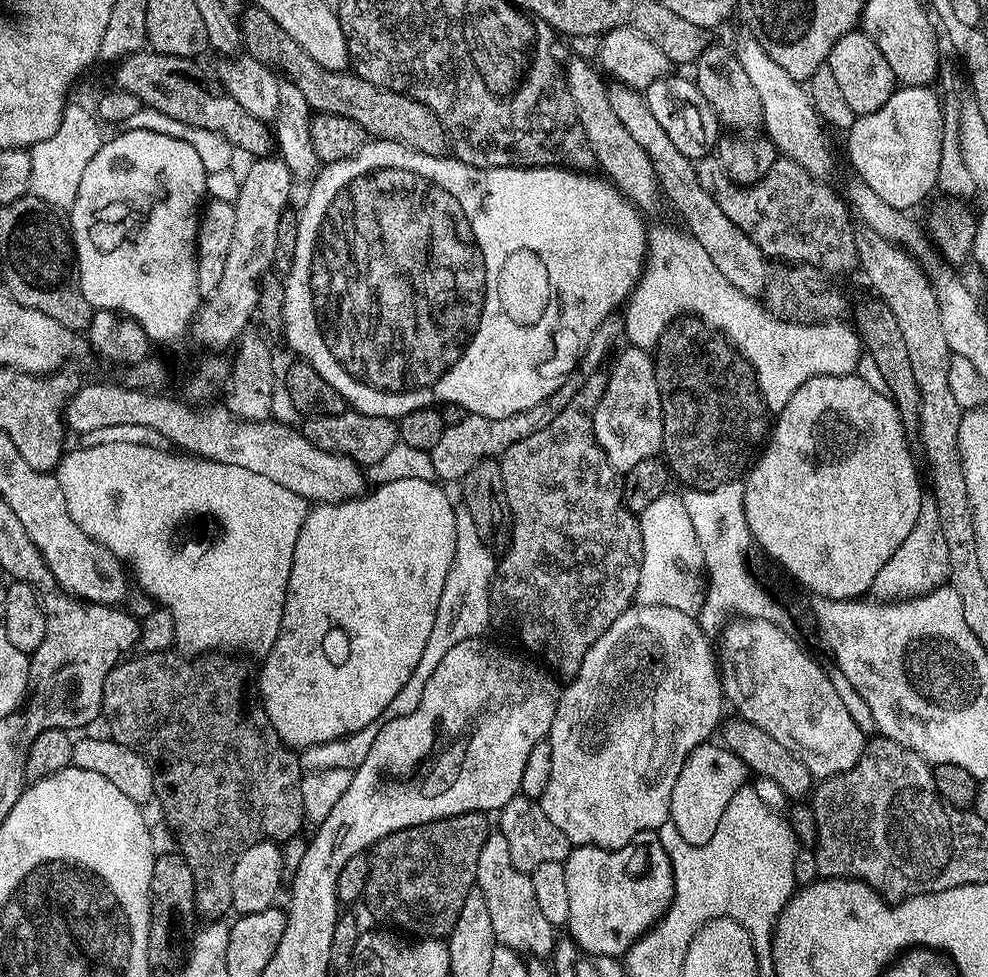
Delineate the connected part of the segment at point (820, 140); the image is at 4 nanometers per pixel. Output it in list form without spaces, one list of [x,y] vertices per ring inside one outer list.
[[[747,34],[741,36],[736,44],[734,43],[734,51],[742,64],[742,70],[757,91],[758,100],[762,105],[763,131],[781,157],[800,164],[811,176],[827,177],[827,172],[832,168],[832,148],[824,137],[825,129],[820,117],[816,115],[805,85],[790,78],[790,74],[786,74],[786,70],[782,70],[782,66],[778,66],[778,62],[774,62],[766,54],[756,39]]]

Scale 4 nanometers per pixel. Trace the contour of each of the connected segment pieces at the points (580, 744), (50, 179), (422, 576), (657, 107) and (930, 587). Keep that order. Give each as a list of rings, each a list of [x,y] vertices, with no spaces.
[[[636,604],[626,609],[590,646],[586,658],[582,658],[582,666],[578,674],[567,681],[566,687],[560,692],[560,701],[554,714],[552,728],[547,734],[550,746],[550,782],[546,782],[546,790],[540,795],[538,803],[566,834],[566,838],[572,845],[592,844],[595,848],[621,848],[629,844],[640,832],[656,832],[669,823],[669,812],[671,810],[671,791],[674,790],[675,780],[683,768],[687,756],[691,754],[696,745],[705,743],[712,731],[717,731],[721,723],[720,700],[722,704],[722,689],[720,686],[720,674],[718,671],[718,660],[714,655],[714,648],[708,645],[709,637],[702,631],[696,616],[682,614],[682,610],[670,610],[666,606],[646,606]]]
[[[69,103],[62,114],[62,122],[58,122],[58,130],[54,130],[54,134],[50,134],[50,138],[32,145],[28,152],[29,178],[27,191],[41,204],[46,204],[53,210],[71,209],[78,192],[78,182],[82,180],[82,170],[86,170],[90,158],[94,158],[94,154],[98,154],[100,149],[102,135],[100,136],[99,127],[101,128],[101,125],[91,107],[83,108],[80,104]]]
[[[403,478],[396,482],[386,482],[379,486],[373,487],[367,494],[361,494],[351,500],[341,500],[339,504],[316,504],[315,507],[305,515],[302,526],[300,527],[300,533],[296,538],[296,545],[292,550],[292,565],[288,568],[290,570],[290,578],[288,579],[288,589],[284,595],[284,613],[280,616],[280,623],[278,625],[278,631],[280,633],[276,636],[276,641],[272,644],[272,649],[268,652],[268,657],[264,660],[264,665],[260,668],[260,688],[258,684],[258,699],[263,707],[265,714],[268,715],[268,721],[270,726],[274,728],[278,734],[278,738],[284,744],[288,745],[293,750],[303,750],[310,747],[312,744],[321,744],[322,742],[330,742],[331,740],[337,740],[343,736],[349,736],[354,734],[358,730],[363,728],[373,727],[385,715],[384,711],[391,706],[396,700],[396,695],[407,686],[408,680],[410,681],[416,675],[416,667],[418,662],[422,658],[422,654],[426,650],[426,642],[430,642],[430,630],[434,628],[434,618],[436,617],[436,611],[438,610],[438,598],[442,598],[442,586],[444,585],[444,579],[446,574],[450,574],[450,566],[454,562],[454,546],[456,545],[456,517],[458,515],[457,509],[452,509],[452,500],[439,488],[439,483],[431,480],[423,481],[422,478]]]
[[[665,74],[659,76],[646,90],[646,99],[650,106],[650,114],[658,118],[658,126],[670,134],[670,142],[682,150],[682,154],[695,162],[702,156],[709,155],[713,151],[718,139],[718,121],[711,106],[702,98],[695,83],[684,76],[672,76]]]
[[[920,520],[900,544],[898,550],[883,563],[882,569],[875,574],[870,592],[875,599],[882,602],[912,599],[941,587],[947,577],[948,551],[942,532],[934,520],[928,520],[928,522]]]

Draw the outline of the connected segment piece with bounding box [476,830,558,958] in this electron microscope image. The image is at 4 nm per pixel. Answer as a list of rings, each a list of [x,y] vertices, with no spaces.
[[[499,830],[489,831],[482,846],[482,854],[478,854],[476,887],[486,894],[486,906],[490,909],[490,923],[494,925],[497,945],[513,948],[521,954],[532,952],[528,954],[536,958],[544,958],[551,953],[558,939],[557,929],[546,922],[542,910],[538,910],[531,875],[514,866],[514,858],[510,858],[510,846]]]

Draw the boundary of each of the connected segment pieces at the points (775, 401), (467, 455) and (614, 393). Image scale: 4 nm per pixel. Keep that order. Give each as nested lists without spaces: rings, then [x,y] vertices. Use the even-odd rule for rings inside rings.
[[[773,319],[768,328],[756,328],[756,360],[748,363],[760,387],[762,404],[778,414],[786,402],[811,376],[851,376],[862,355],[860,337],[844,322],[823,324],[792,324]],[[849,328],[849,329],[848,329]]]
[[[601,326],[593,332],[592,337],[587,340],[582,349],[582,355],[576,368],[569,374],[568,379],[557,392],[550,394],[550,398],[546,398],[538,406],[530,406],[530,410],[522,410],[518,414],[510,414],[506,418],[486,418],[469,414],[458,426],[445,427],[442,438],[438,438],[438,446],[434,446],[431,450],[435,475],[441,481],[460,482],[480,460],[499,458],[510,446],[514,446],[514,442],[522,442],[522,438],[530,438],[530,434],[542,430],[542,426],[549,424],[564,409],[572,395],[587,380],[601,371],[600,363],[603,362],[604,355],[607,354],[608,347],[612,344],[606,329],[607,327]]]
[[[633,346],[626,347],[624,353],[612,364],[612,373],[604,380],[604,393],[598,406],[592,411],[592,429],[598,446],[603,450],[608,465],[617,473],[629,472],[638,462],[659,457],[664,446],[664,415],[660,391],[656,385],[656,365],[647,351]]]

